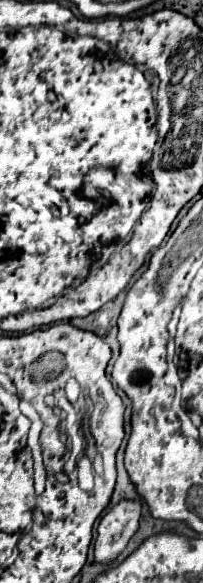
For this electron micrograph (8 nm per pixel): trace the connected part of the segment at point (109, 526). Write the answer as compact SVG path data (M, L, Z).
M121 501L101 519L95 541L95 563L111 565L125 551L129 539L139 527L139 515L139 501Z

